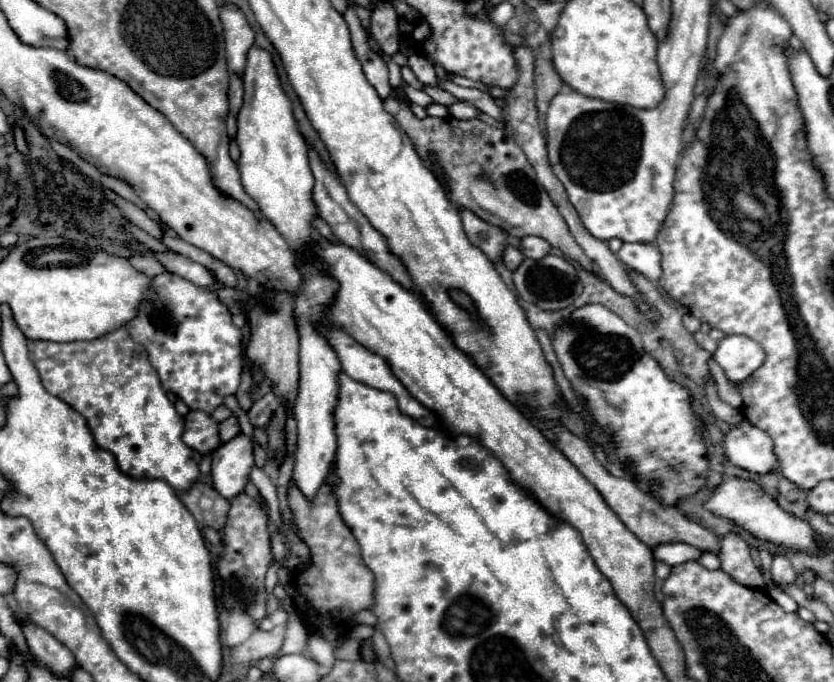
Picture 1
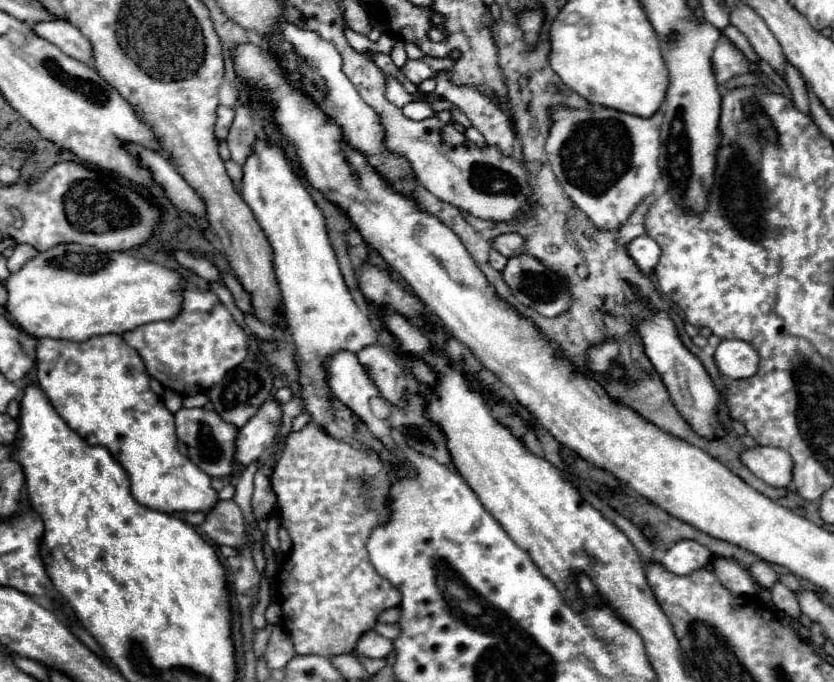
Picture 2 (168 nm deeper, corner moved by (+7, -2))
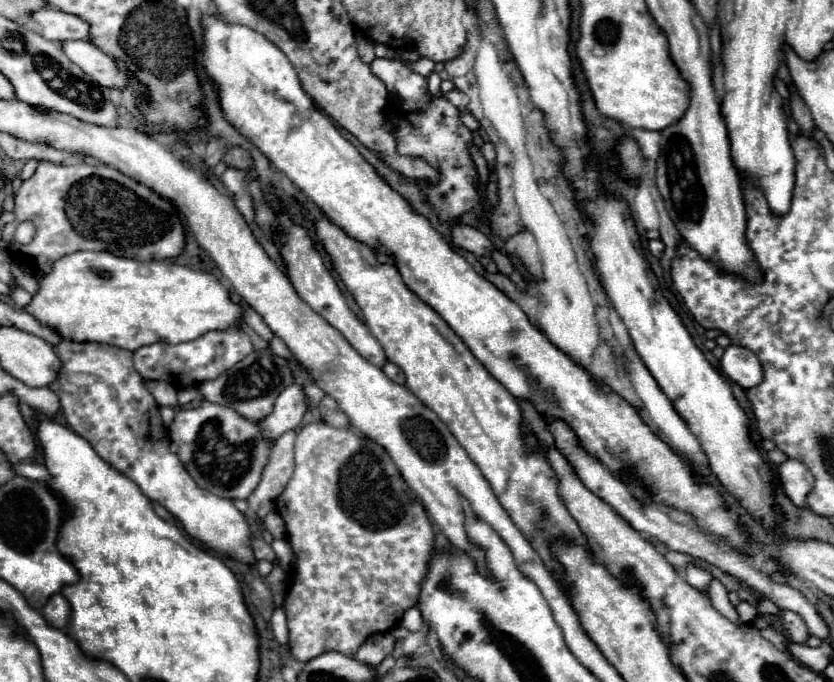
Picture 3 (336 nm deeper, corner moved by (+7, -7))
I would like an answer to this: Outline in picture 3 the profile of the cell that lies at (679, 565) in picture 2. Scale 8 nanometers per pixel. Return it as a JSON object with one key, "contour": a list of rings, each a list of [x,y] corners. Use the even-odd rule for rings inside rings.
{"contour":[[[688,564],[684,568],[684,578],[686,578],[686,582],[690,586],[694,586],[698,590],[706,590],[708,584],[710,584],[710,580],[712,580],[712,574],[706,568],[698,566],[698,564]]]}

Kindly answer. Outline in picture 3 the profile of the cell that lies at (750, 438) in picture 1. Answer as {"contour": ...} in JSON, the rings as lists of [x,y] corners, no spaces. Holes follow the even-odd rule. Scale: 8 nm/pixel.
{"contour":[[[788,458],[786,462],[778,464],[776,470],[784,494],[796,506],[806,506],[806,494],[812,490],[812,474],[808,472],[808,468],[802,462]]]}

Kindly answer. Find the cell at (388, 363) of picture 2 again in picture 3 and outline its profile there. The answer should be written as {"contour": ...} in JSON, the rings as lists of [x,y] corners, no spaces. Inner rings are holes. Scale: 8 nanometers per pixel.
{"contour":[[[386,362],[386,364],[382,366],[382,370],[384,370],[384,374],[386,374],[392,382],[396,382],[396,384],[404,384],[404,374],[402,374],[402,370],[400,370],[396,364]]]}

